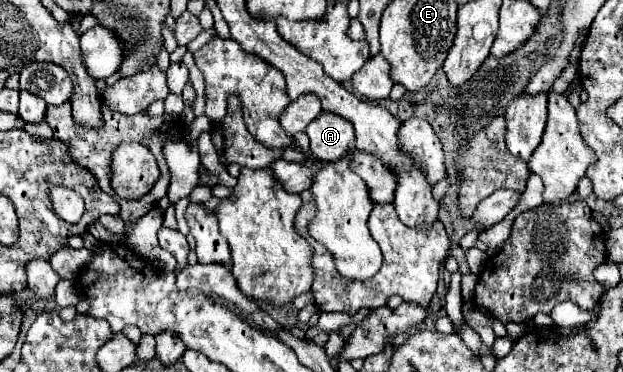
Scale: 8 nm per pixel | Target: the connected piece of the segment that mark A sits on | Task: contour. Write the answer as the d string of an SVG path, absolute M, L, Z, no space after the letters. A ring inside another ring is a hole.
M320 112L314 118L306 134L310 138L310 152L322 162L340 160L350 148L354 148L354 128L346 118L330 112Z

